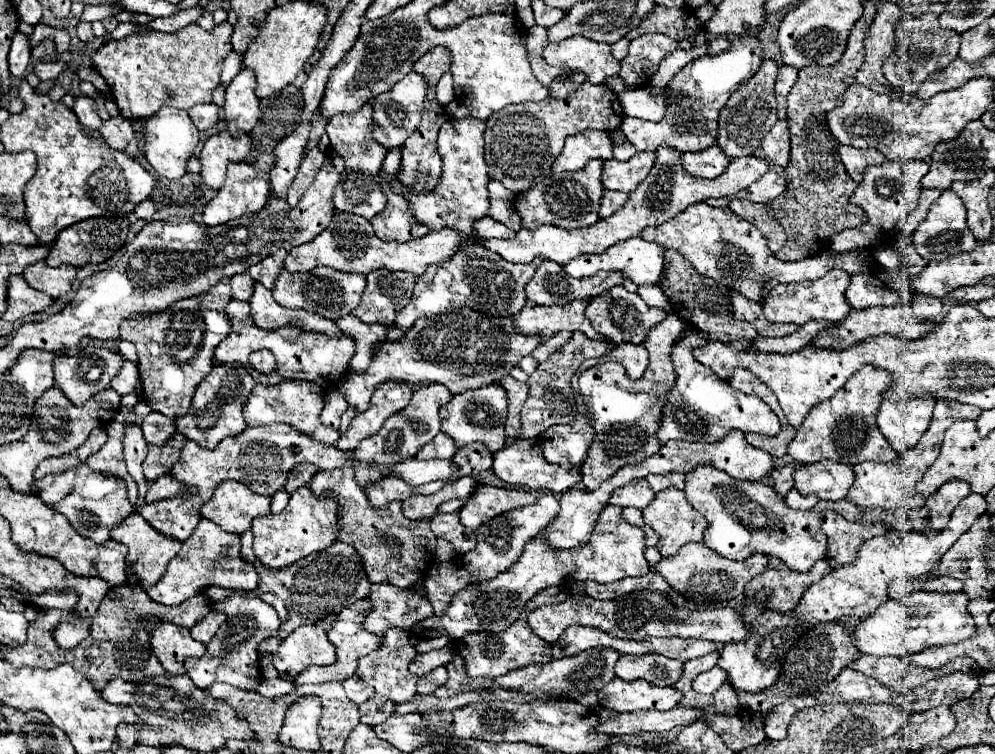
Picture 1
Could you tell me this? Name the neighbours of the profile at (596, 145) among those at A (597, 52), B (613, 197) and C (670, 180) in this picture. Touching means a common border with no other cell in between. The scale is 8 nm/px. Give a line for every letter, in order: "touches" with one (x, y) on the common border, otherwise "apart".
A: apart
B: apart
C: apart

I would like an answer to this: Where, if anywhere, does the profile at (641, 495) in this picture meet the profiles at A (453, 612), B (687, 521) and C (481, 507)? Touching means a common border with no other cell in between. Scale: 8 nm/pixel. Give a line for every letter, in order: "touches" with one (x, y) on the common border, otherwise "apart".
A: touches (614, 505)
B: touches (649, 503)
C: apart

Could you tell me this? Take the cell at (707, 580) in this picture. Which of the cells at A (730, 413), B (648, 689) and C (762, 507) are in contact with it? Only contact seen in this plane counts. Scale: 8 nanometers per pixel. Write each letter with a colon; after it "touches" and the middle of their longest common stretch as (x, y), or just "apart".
A: apart
B: apart
C: touches (732, 558)

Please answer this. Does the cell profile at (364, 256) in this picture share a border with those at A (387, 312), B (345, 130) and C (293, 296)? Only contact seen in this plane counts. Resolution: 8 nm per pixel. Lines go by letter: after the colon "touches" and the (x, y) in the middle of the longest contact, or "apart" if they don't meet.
A: touches (393, 270)
B: touches (353, 213)
C: touches (325, 266)

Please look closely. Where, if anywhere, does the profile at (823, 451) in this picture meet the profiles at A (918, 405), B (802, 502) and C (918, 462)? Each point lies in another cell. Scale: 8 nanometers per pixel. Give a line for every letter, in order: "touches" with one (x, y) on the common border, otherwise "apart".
A: touches (881, 431)
B: apart
C: touches (876, 461)

